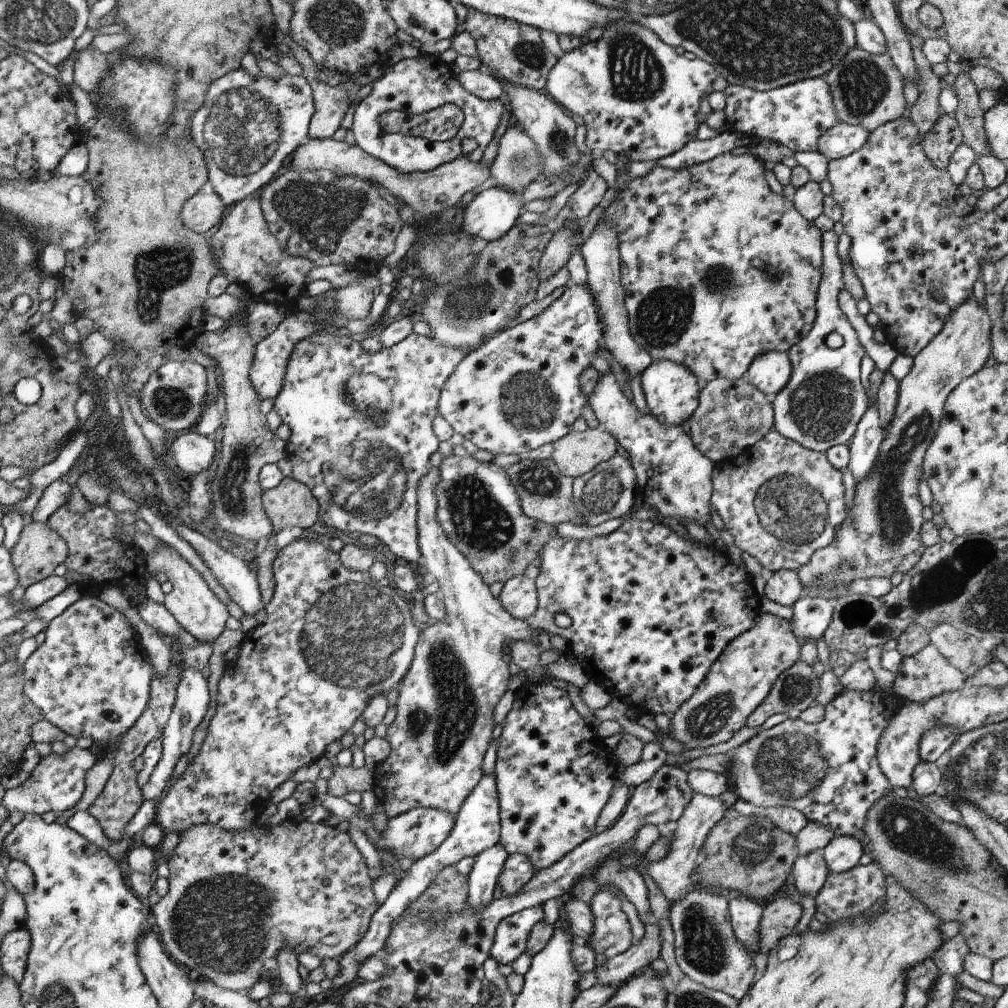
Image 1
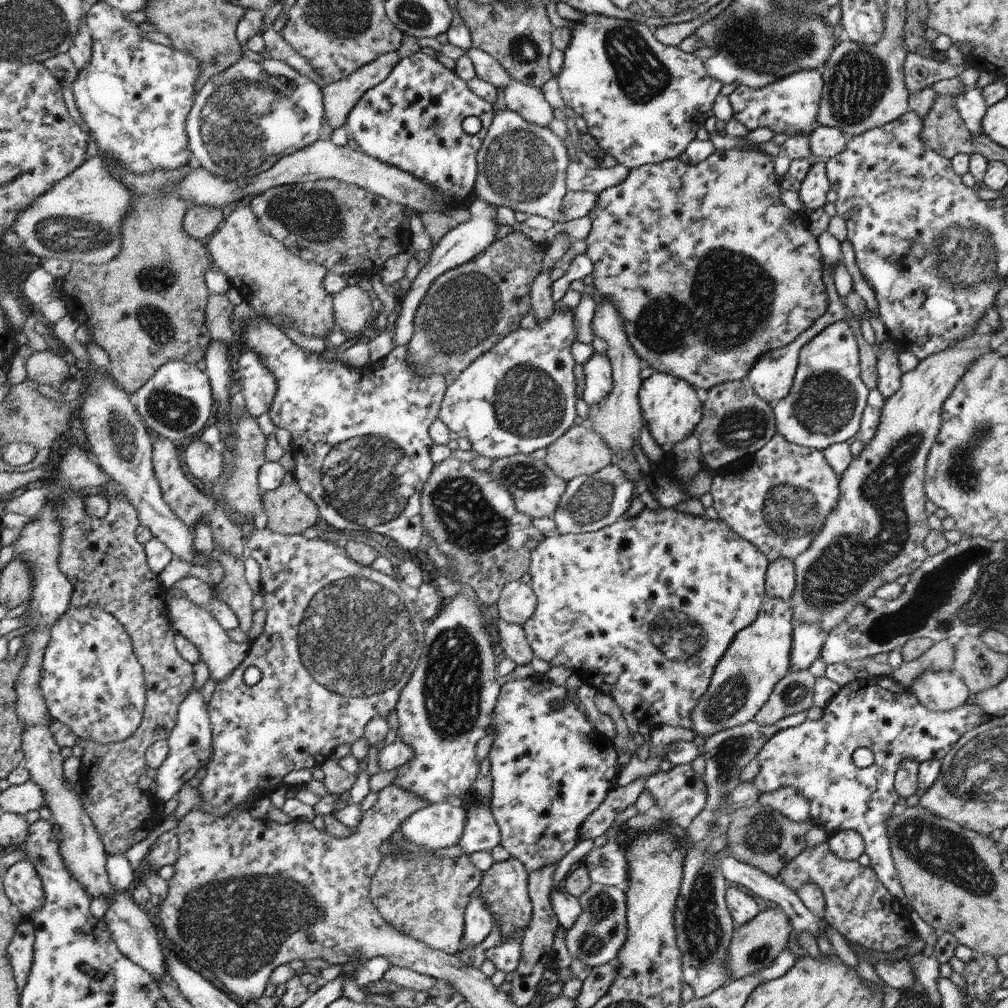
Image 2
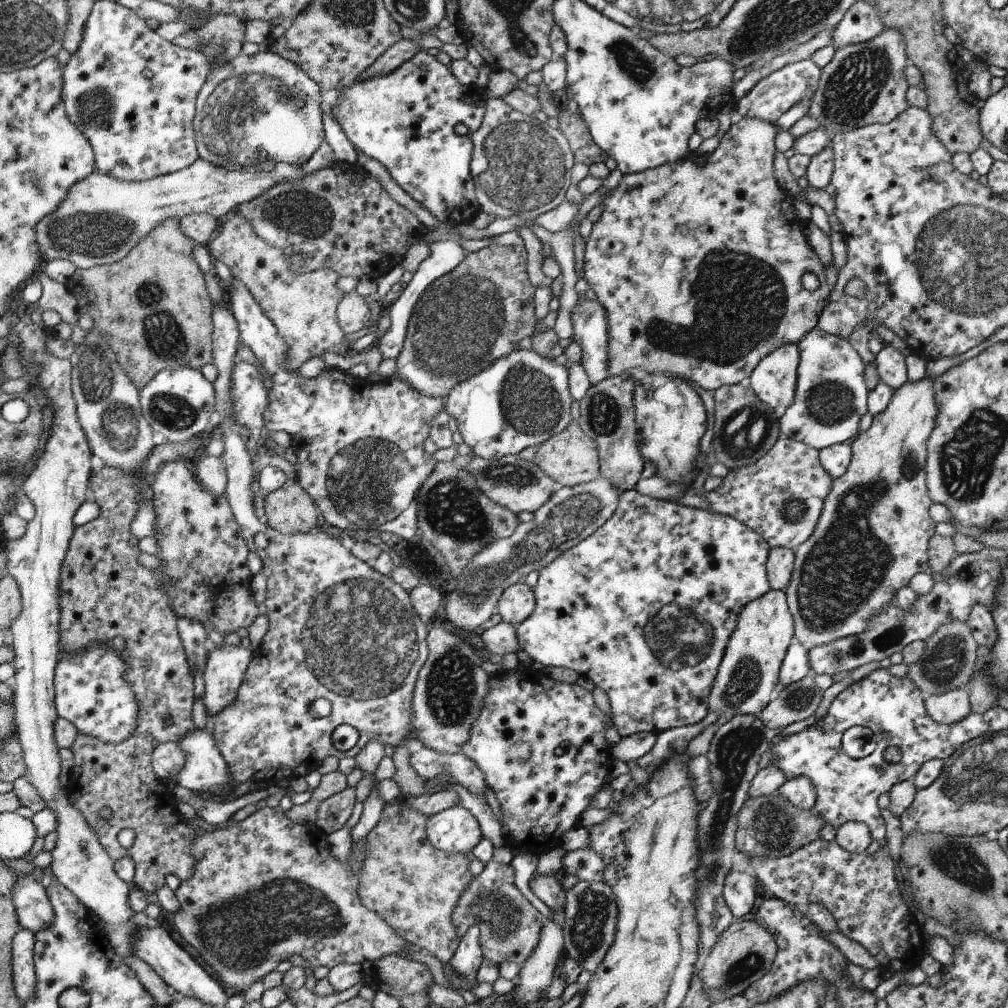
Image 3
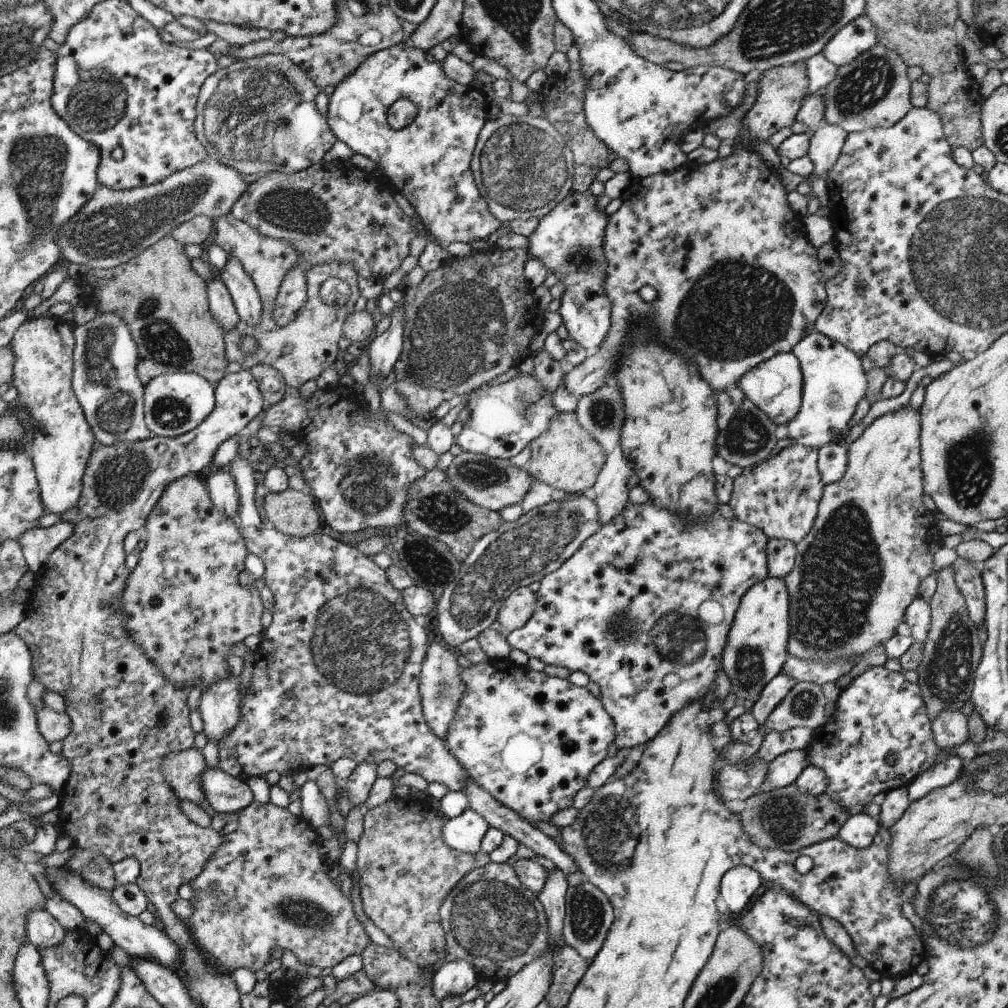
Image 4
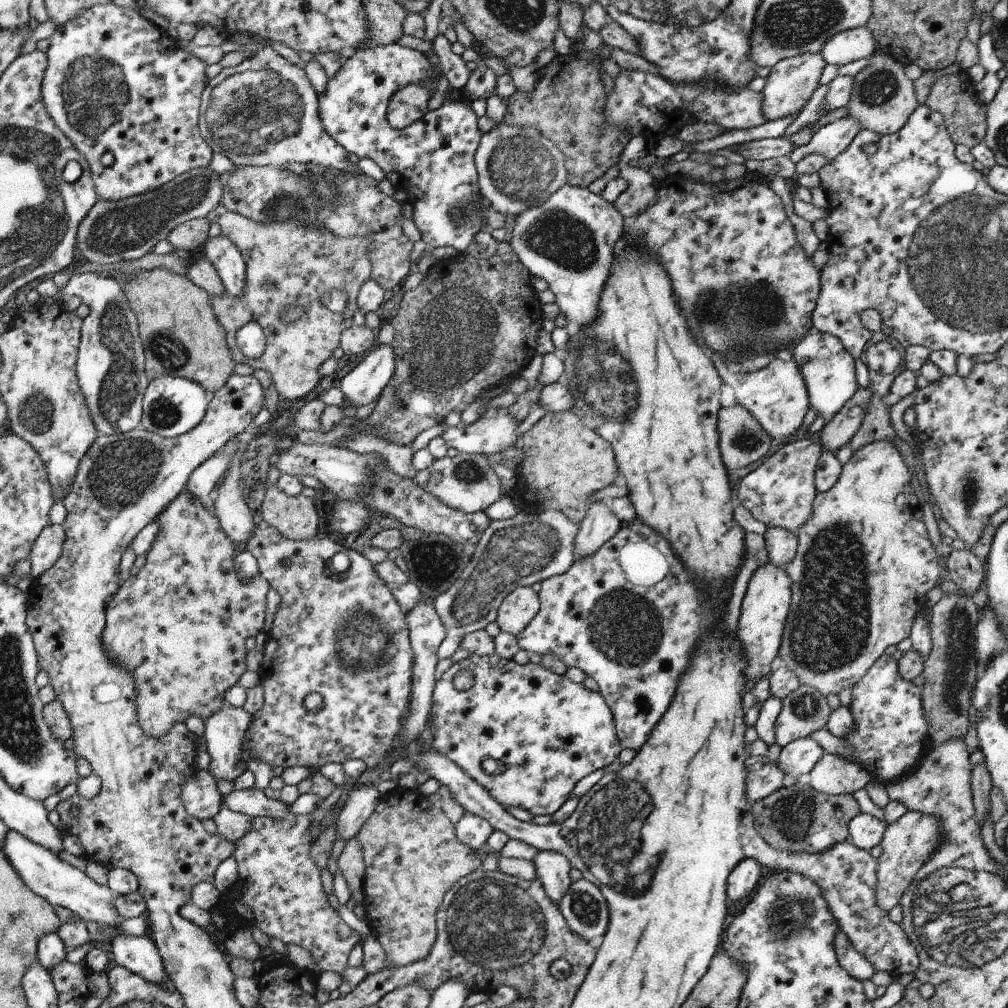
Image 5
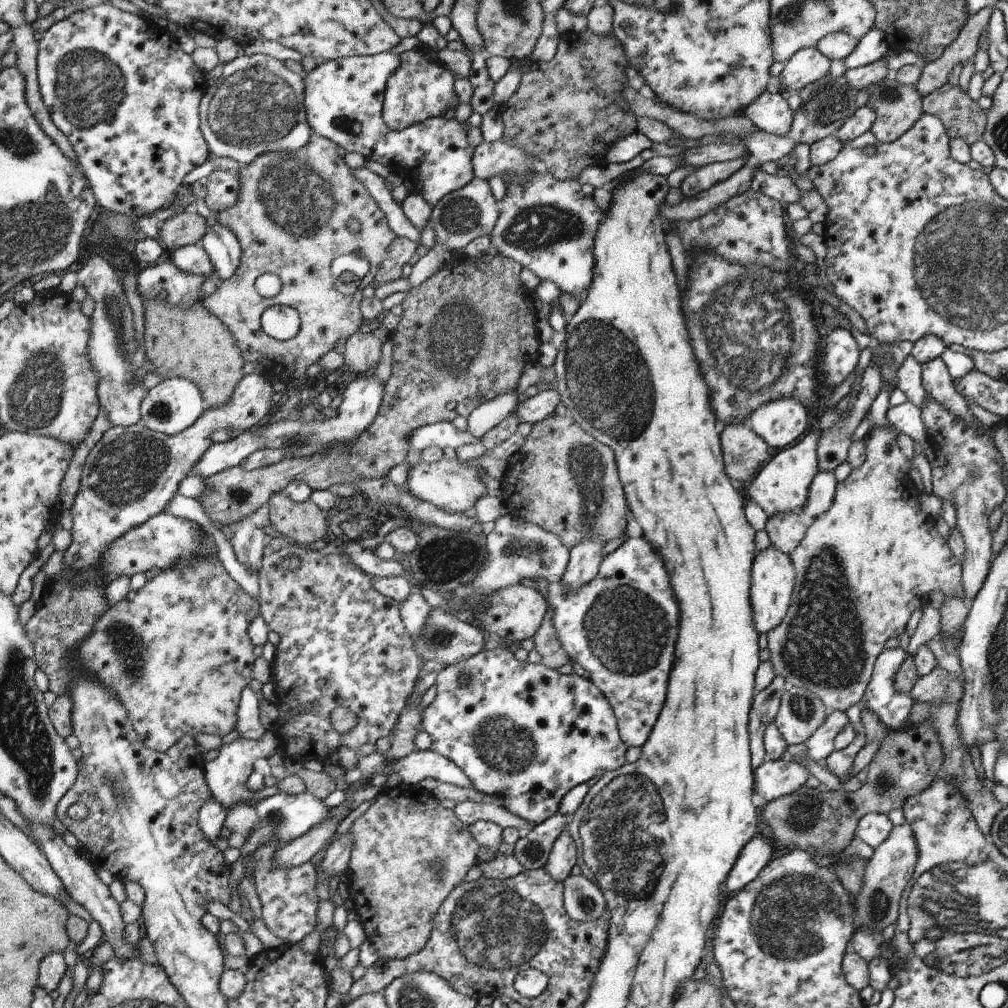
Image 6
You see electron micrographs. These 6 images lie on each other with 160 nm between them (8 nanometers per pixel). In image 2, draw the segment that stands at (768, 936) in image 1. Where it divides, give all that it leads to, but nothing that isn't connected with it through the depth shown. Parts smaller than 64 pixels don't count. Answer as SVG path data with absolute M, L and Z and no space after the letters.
M778 908L760 912L748 924L736 927L732 934L730 948L728 948L728 958L726 958L726 966L730 970L732 979L746 978L758 970L764 970L766 966L770 966L774 958L779 956L784 948L787 948L792 931L790 918Z

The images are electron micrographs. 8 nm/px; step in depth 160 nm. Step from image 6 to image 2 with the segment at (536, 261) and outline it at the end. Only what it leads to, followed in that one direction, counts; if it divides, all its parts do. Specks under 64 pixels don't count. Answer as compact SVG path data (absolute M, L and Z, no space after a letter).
M594 351L592 358L584 365L586 389L583 400L588 406L598 406L608 399L613 391L613 366L606 354Z

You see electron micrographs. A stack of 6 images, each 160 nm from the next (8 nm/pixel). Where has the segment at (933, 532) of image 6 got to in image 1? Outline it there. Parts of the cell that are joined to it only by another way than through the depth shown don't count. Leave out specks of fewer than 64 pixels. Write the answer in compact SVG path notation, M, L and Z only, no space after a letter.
M973 295L966 302L962 302L958 308L950 310L950 315L946 316L942 330L913 358L910 373L899 382L896 414L894 414L890 428L885 430L884 440L882 440L872 474L868 474L866 480L856 484L854 504L848 512L848 518L845 518L843 524L840 524L840 528L837 528L832 544L814 552L814 555L808 560L808 564L797 571L804 589L802 596L824 596L828 600L835 601L845 594L844 588L850 582L854 582L856 578L883 577L890 579L896 572L906 575L921 560L927 549L921 538L922 524L925 521L922 514L924 506L918 491L920 479L923 478L923 459L940 427L948 396L954 391L954 388L958 387L958 384L962 383L962 380L979 372L990 358L990 336L990 315L986 306L982 306Z

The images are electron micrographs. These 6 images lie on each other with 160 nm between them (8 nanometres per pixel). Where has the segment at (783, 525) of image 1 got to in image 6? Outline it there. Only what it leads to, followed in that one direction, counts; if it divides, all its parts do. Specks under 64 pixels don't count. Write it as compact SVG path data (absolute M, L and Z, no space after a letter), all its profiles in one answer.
M820 428L803 440L796 442L794 446L785 448L777 452L759 473L748 481L742 488L744 497L755 500L766 512L768 518L778 513L800 512L809 493L809 486L812 484L813 478L819 471L817 459L817 446L819 443Z

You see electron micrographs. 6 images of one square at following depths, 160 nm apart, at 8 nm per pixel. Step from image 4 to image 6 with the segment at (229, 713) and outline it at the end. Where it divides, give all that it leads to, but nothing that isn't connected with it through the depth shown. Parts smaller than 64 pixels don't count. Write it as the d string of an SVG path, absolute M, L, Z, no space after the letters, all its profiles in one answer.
M277 729L266 731L263 737L258 740L246 739L233 733L229 737L224 738L222 748L218 752L218 757L214 761L206 763L206 780L208 781L209 791L216 802L219 802L228 813L229 808L236 804L247 804L254 807L258 801L271 797L280 790L274 787L266 787L253 791L246 787L246 781L250 774L253 774L254 762L257 758L270 758L274 754L282 754L280 732Z

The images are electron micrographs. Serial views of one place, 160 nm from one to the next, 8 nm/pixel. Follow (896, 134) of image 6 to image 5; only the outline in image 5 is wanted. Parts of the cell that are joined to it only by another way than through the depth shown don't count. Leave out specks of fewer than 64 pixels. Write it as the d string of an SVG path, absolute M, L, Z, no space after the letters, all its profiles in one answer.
M889 51L874 54L871 63L854 76L848 116L859 120L862 129L881 135L898 132L919 105L913 80L905 73L906 63L897 60Z

